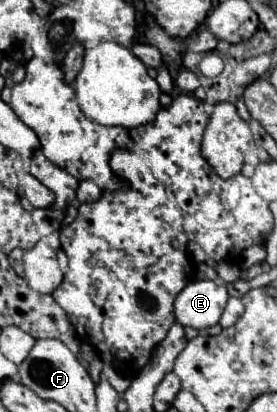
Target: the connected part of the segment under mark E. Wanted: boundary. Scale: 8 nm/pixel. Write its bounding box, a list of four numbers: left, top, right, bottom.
[174,280,228,330]

